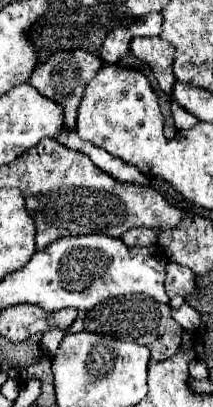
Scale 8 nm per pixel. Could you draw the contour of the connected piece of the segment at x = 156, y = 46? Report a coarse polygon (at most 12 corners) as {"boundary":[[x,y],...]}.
{"boundary":[[135,38],[133,54],[155,74],[161,90],[173,88],[175,48],[161,38]]}

